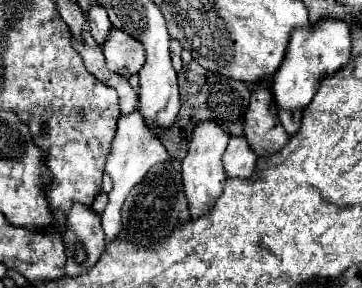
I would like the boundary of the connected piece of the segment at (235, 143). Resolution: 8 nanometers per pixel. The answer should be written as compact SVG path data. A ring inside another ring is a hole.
M230 137L228 149L222 157L228 179L250 179L256 167L256 153L250 149L244 137Z

